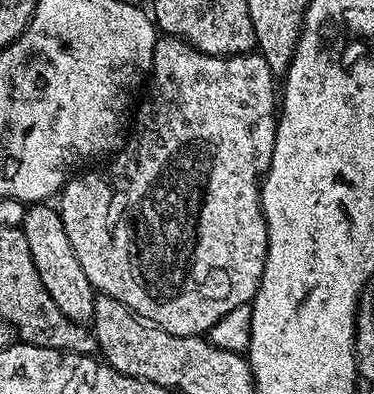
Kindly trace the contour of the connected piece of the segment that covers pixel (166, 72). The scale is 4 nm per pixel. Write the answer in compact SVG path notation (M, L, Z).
M173 35L158 38L153 54L153 70L147 83L149 96L142 101L141 108L140 103L136 108L135 122L125 146L116 152L112 160L114 163L106 171L82 170L74 174L59 192L63 229L67 229L71 249L75 249L75 257L79 257L79 265L83 265L83 273L87 273L87 281L91 281L94 292L118 299L120 303L127 305L134 315L152 323L154 327L162 327L172 335L204 336L221 317L231 312L231 309L252 304L261 284L267 257L267 225L261 208L259 180L263 173L268 171L271 153L275 149L279 99L275 91L273 95L273 83L275 77L267 61L263 61L259 54L224 57L208 55Z

